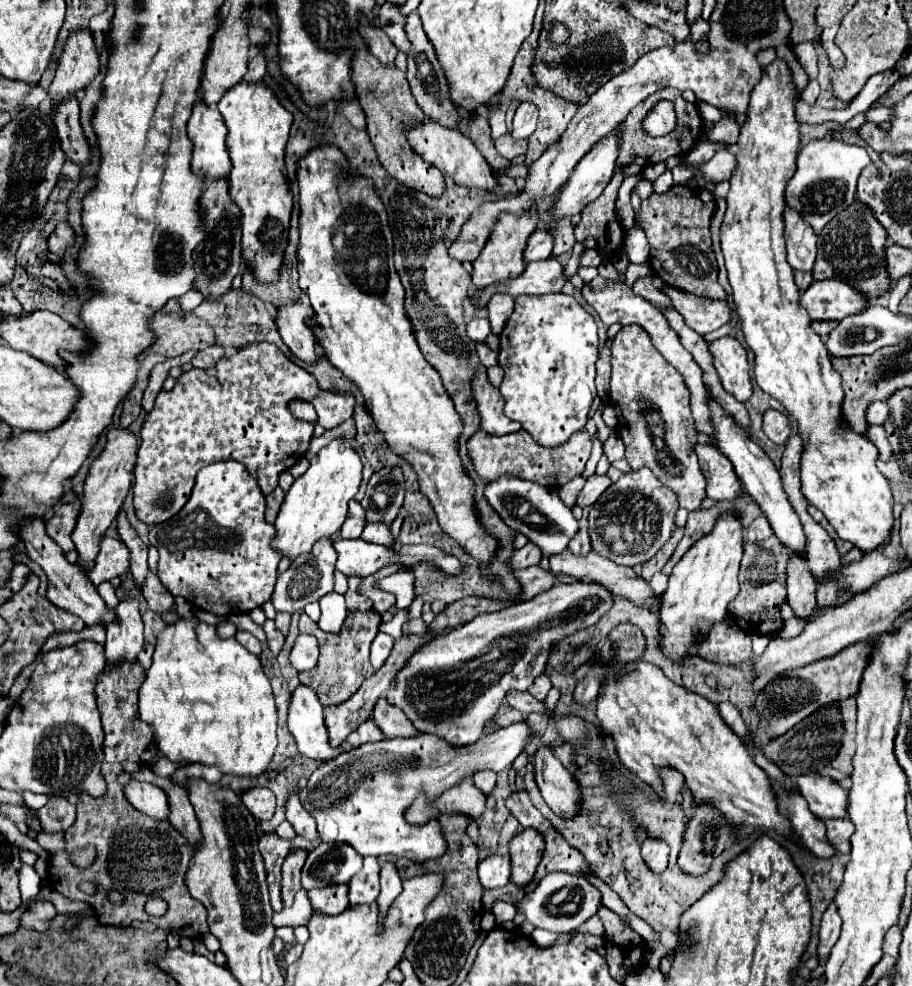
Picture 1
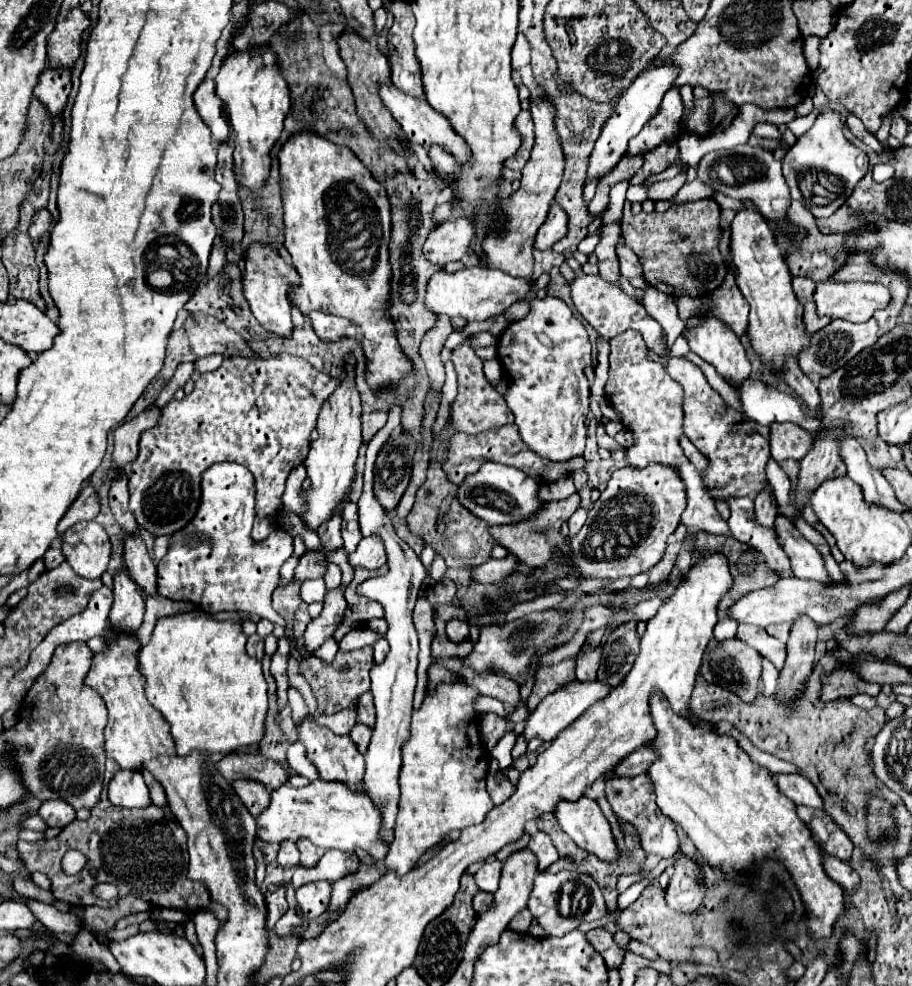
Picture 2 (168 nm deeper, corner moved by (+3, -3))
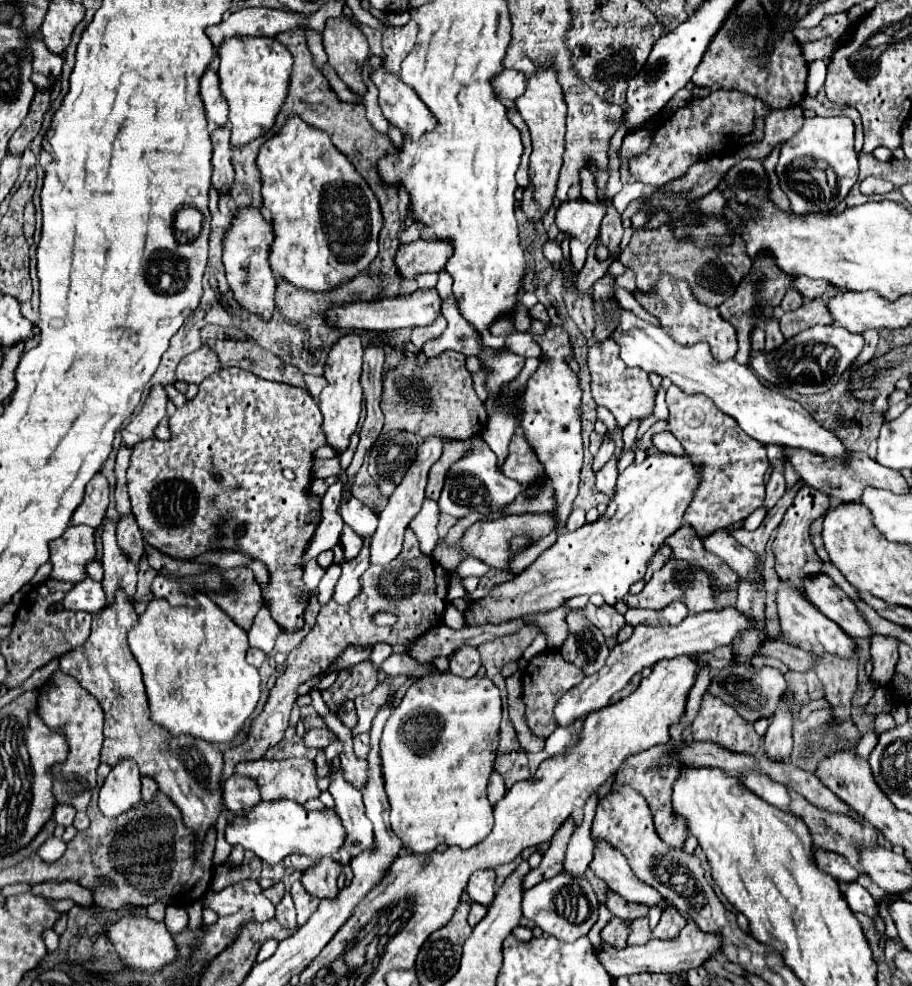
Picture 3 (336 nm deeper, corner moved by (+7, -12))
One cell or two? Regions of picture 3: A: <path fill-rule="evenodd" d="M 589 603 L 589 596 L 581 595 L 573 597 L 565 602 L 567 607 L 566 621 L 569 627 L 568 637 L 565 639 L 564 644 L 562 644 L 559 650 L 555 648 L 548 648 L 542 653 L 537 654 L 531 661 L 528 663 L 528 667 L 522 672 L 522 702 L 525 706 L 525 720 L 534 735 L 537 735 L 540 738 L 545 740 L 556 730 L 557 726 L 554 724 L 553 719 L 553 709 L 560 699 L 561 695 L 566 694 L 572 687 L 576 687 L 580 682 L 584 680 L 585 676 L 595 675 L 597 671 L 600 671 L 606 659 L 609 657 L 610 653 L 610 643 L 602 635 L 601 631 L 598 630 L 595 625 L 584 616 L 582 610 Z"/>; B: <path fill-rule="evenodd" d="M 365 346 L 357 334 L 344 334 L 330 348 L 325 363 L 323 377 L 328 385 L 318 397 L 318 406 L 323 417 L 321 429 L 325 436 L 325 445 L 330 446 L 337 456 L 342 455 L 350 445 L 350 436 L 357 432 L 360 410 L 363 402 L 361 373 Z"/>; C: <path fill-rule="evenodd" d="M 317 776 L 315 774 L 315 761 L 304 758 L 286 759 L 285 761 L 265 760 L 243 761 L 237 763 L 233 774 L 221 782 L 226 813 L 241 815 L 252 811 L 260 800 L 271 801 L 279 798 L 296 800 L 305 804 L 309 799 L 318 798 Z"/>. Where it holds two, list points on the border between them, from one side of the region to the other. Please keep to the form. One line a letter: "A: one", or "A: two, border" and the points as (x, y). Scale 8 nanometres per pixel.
A: two, border (560, 649), (559, 652), (563, 657), (577, 666), (584, 676)
B: one
C: two, border (233, 774), (252, 778), (256, 782), (261, 799)

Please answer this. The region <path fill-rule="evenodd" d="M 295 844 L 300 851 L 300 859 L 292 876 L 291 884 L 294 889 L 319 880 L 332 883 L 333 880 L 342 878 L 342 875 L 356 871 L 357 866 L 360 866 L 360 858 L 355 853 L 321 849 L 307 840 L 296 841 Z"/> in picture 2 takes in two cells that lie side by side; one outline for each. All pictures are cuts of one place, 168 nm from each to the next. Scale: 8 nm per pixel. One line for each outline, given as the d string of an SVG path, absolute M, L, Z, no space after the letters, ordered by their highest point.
M307 840L296 841L295 844L300 851L299 866L304 867L304 869L314 868L327 851L327 849L313 846L310 841Z
M327 849L324 857L314 868L304 869L299 865L295 867L291 884L294 885L294 889L297 889L303 884L319 880L332 883L333 880L342 878L342 875L356 871L357 866L360 866L360 862L360 858L355 853L350 854L341 850Z

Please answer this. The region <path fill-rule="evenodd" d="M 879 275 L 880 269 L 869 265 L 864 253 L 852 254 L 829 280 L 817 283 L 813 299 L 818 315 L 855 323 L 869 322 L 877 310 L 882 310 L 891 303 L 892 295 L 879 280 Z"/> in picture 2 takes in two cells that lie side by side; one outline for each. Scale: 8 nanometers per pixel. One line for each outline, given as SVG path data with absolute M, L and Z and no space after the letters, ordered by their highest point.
M855 253L842 265L841 268L832 274L830 280L833 282L866 282L873 283L879 280L880 269L869 265L864 253Z
M877 280L866 282L825 282L817 283L813 299L819 316L844 319L849 322L869 322L877 310L891 303L889 290Z

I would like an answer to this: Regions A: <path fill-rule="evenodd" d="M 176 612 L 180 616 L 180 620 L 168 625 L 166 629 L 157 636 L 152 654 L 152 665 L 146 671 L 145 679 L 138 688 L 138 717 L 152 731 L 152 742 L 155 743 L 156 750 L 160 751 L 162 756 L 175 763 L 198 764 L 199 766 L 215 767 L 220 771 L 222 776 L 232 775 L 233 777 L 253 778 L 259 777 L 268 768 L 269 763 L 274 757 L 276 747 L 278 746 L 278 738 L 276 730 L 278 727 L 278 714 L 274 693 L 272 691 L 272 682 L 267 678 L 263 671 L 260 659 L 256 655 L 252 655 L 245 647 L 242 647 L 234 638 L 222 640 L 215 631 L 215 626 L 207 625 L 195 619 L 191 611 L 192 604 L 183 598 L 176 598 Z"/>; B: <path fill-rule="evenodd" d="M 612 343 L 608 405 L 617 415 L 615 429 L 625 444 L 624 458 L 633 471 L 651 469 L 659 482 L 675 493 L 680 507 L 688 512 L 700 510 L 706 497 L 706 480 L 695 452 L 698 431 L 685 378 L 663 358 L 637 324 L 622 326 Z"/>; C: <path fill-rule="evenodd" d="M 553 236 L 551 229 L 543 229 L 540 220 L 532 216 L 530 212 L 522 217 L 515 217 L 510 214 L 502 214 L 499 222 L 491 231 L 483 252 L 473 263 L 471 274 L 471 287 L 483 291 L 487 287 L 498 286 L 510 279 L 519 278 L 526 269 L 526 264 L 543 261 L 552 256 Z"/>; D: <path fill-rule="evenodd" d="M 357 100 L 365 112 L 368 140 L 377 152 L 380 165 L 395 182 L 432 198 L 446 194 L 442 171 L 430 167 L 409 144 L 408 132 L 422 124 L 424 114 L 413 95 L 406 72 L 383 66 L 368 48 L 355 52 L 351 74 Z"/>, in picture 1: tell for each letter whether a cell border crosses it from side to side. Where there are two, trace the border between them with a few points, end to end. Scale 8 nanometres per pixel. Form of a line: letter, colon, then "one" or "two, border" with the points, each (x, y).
A: one
B: one
C: two, border (539, 223), (526, 240), (522, 253), (522, 259), (525, 264)
D: one

